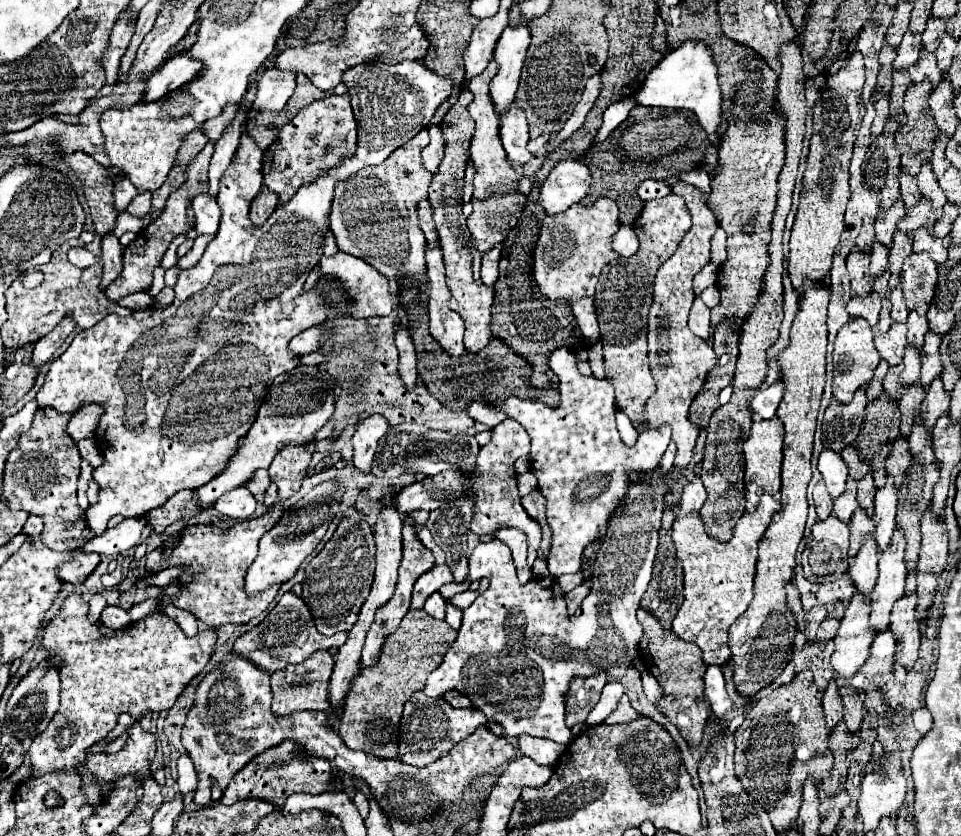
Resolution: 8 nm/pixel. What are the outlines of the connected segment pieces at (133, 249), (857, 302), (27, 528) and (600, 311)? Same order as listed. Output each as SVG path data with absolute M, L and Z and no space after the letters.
M208 142L204 146L204 150L188 164L186 182L176 192L172 192L172 196L166 200L166 208L164 208L162 216L156 218L148 228L140 230L138 236L136 236L136 240L124 248L124 256L122 256L124 268L122 268L120 276L106 288L106 296L112 302L118 302L120 298L124 298L128 294L142 292L142 290L148 290L150 288L150 284L152 284L152 270L162 262L162 256L164 256L168 244L172 242L172 238L176 234L180 234L180 232L186 230L184 220L186 220L186 206L188 206L188 202L194 196L198 196L200 192L208 192L208 164L210 164L212 152L214 152L214 142Z
M872 292L864 298L852 296L846 310L852 318L864 318L874 328L878 324L878 314L880 314L880 296L876 292Z
M30 516L22 528L26 536L38 536L42 532L42 520L38 516Z
M668 194L658 200L644 204L640 216L634 222L634 232L638 234L640 248L630 258L612 260L600 272L596 284L596 314L600 324L600 342L604 344L604 370L606 380L616 388L616 406L632 420L638 432L646 430L644 404L654 394L654 380L648 368L648 348L646 348L646 320L648 308L652 304L652 284L658 266L668 260L682 236L690 230L692 220L684 204L684 198Z

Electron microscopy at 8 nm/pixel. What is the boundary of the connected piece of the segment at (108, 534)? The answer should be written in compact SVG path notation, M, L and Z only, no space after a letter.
M124 518L116 528L106 530L102 536L88 540L84 544L84 552L98 552L98 554L124 554L132 546L140 542L140 532L146 526L146 518Z

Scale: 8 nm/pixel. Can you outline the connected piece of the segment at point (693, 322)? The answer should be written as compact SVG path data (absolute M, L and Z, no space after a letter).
M696 298L690 310L690 318L688 318L688 328L700 336L702 340L710 340L710 332L712 332L712 324L710 324L710 308L702 302L702 298Z

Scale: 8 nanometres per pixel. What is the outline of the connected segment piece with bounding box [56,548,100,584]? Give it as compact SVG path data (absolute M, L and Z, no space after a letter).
M76 548L76 550L72 550L72 560L60 564L60 568L56 572L62 580L80 584L98 566L98 562L100 562L98 554L84 554L82 548Z

